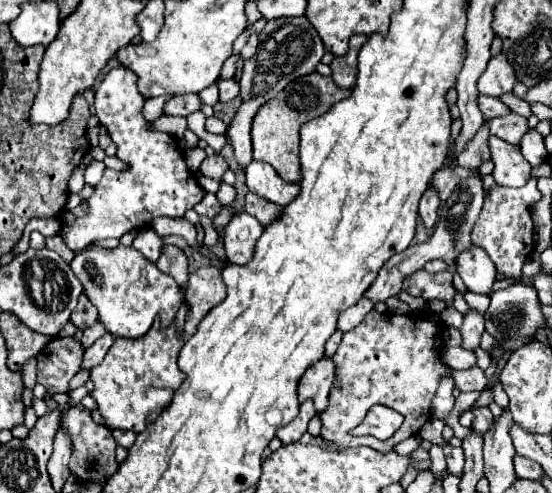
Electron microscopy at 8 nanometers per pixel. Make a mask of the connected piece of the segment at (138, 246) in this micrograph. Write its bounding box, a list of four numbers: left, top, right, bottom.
[132,227,164,263]

